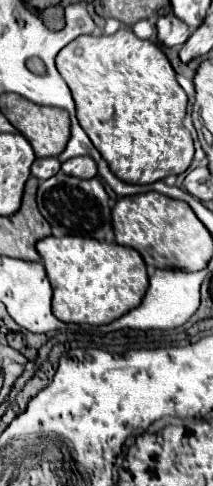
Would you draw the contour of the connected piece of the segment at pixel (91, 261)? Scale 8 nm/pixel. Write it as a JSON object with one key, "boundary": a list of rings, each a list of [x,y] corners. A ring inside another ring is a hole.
{"boundary":[[[48,236],[36,244],[48,280],[54,290],[52,312],[62,322],[108,324],[142,302],[148,288],[148,272],[142,256],[128,246],[106,244],[82,236]]]}

